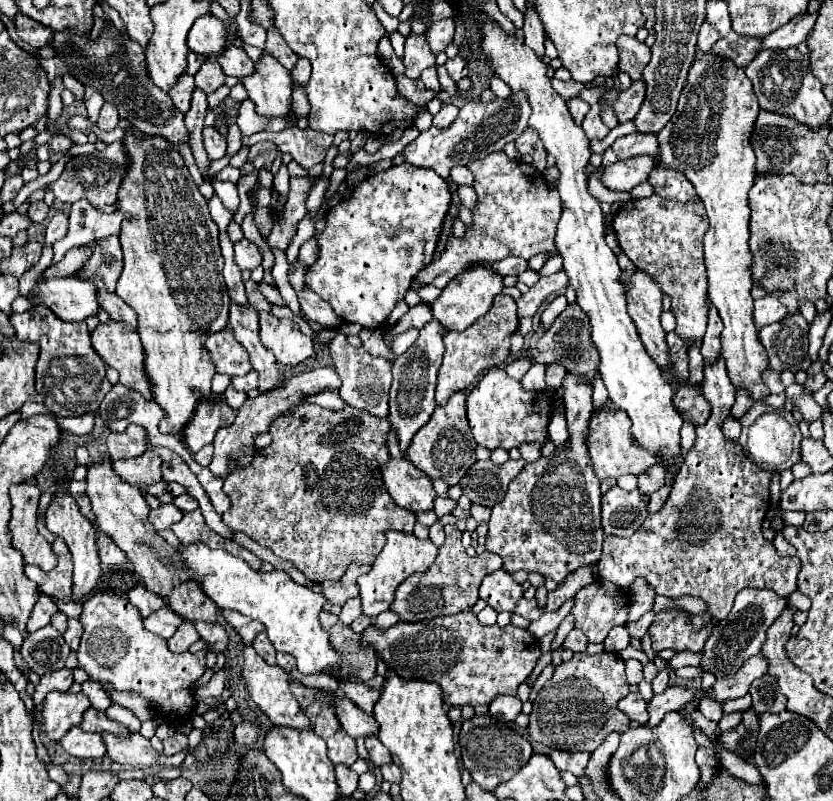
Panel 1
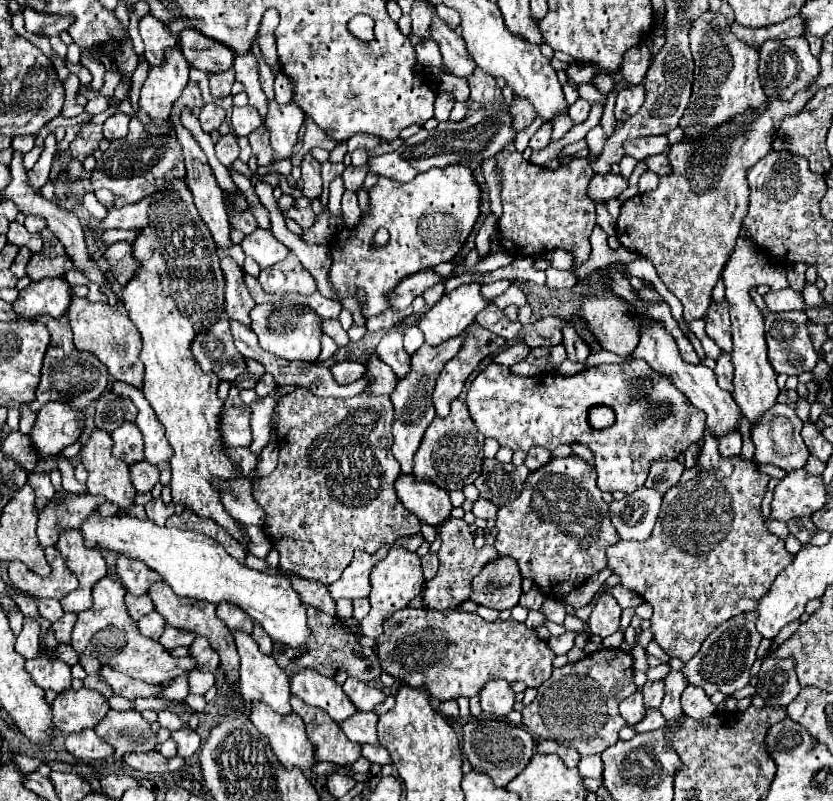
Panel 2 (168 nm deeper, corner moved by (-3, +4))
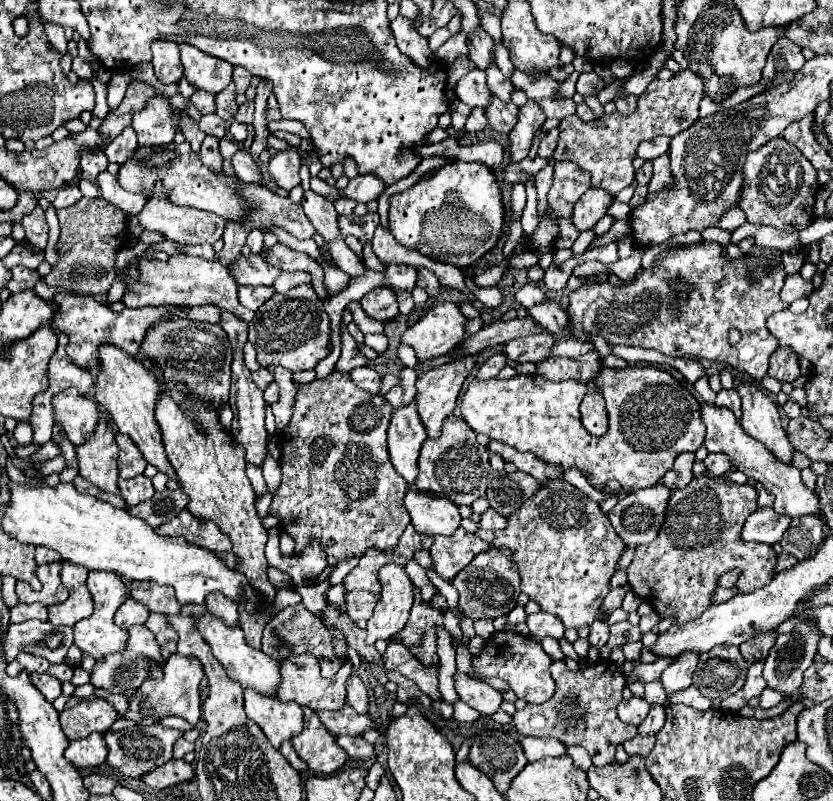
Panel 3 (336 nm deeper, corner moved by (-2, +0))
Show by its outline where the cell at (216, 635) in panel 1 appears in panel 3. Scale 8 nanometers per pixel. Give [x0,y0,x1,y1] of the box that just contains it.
[126,654,204,726]

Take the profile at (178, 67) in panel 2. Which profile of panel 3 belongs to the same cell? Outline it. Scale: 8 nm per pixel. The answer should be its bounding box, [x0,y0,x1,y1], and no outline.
[132,96,180,146]

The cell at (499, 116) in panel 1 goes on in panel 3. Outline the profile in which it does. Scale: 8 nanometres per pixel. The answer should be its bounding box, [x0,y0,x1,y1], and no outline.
[344,174,384,204]

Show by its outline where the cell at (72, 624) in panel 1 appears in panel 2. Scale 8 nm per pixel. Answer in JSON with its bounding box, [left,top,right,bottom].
[51,612,77,644]

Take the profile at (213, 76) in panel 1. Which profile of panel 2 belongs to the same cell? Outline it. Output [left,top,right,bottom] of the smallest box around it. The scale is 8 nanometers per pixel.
[209,70,235,98]

